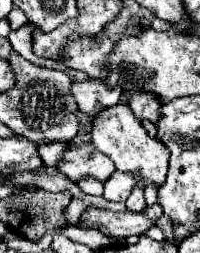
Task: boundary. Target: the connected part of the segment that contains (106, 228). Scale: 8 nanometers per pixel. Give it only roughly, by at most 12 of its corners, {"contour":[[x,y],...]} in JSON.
{"contour":[[159,203],[141,213],[115,213],[89,207],[83,227],[101,227],[105,235],[147,233],[163,215]]}

